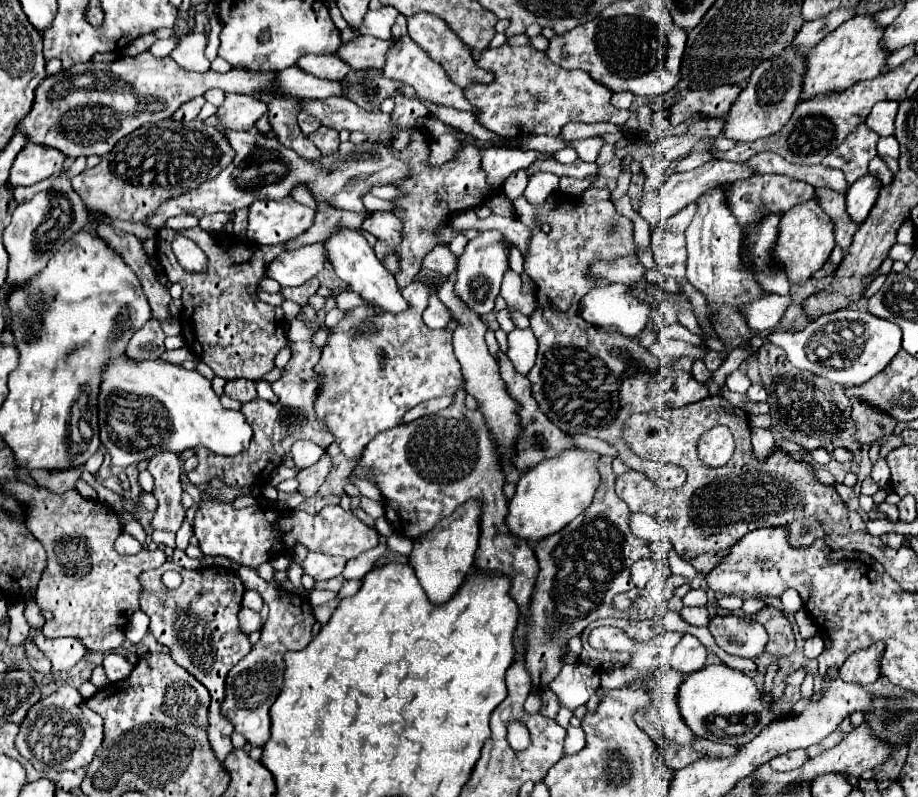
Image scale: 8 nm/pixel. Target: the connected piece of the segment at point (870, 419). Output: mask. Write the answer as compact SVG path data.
M861 398L853 400L853 418L857 422L857 438L863 444L873 444L877 438L891 434L897 426L895 418L867 402L861 402Z

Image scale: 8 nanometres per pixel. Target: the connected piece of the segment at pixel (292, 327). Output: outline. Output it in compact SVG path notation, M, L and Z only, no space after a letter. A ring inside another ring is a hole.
M325 292L327 296L327 304L315 314L313 320L301 320L301 318L293 318L287 324L287 340L289 342L307 342L313 338L313 334L325 324L325 316L331 308L335 308L335 300L329 292Z

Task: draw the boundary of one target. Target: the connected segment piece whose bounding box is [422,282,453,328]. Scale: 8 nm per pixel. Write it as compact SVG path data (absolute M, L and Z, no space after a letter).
M425 282L425 286L430 288L430 297L428 307L422 314L423 322L425 322L429 328L445 328L449 322L453 322L451 310L439 300L437 296L439 286L437 286L437 284Z

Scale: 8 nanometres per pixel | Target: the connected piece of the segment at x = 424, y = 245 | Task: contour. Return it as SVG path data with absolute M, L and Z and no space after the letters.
M395 90L395 94L391 94L387 98L391 98L395 102L395 108L391 112L393 126L409 132L409 144L401 152L401 158L407 164L409 174L395 182L395 186L403 192L403 196L393 200L395 206L391 210L403 222L399 248L393 250L383 240L377 240L373 250L380 262L384 262L385 256L396 252L401 256L401 272L395 278L399 282L399 288L405 288L407 284L411 284L415 280L415 276L419 276L423 258L437 246L437 242L439 242L437 228L443 226L443 222L447 222L451 218L451 214L483 204L483 200L489 196L489 190L487 190L487 182L485 182L485 172L481 168L481 154L475 146L467 144L467 148L465 146L459 148L449 162L445 162L441 166L431 166L429 164L431 138L421 126L417 126L417 120L429 114L427 106L423 102L419 102L417 98L409 98L409 96L401 94L401 90Z

